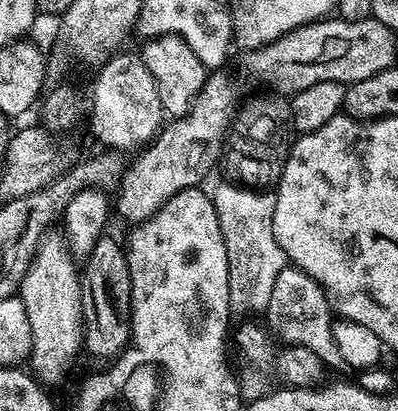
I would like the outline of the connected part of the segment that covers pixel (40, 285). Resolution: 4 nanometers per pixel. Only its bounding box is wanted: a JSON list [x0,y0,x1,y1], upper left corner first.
[16,236,84,388]

